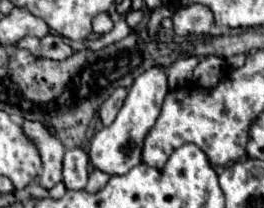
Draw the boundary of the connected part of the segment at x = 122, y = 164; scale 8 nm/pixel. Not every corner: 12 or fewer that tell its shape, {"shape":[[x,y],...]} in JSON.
{"shape":[[153,65],[133,81],[115,121],[95,133],[89,159],[125,175],[169,93]]}

